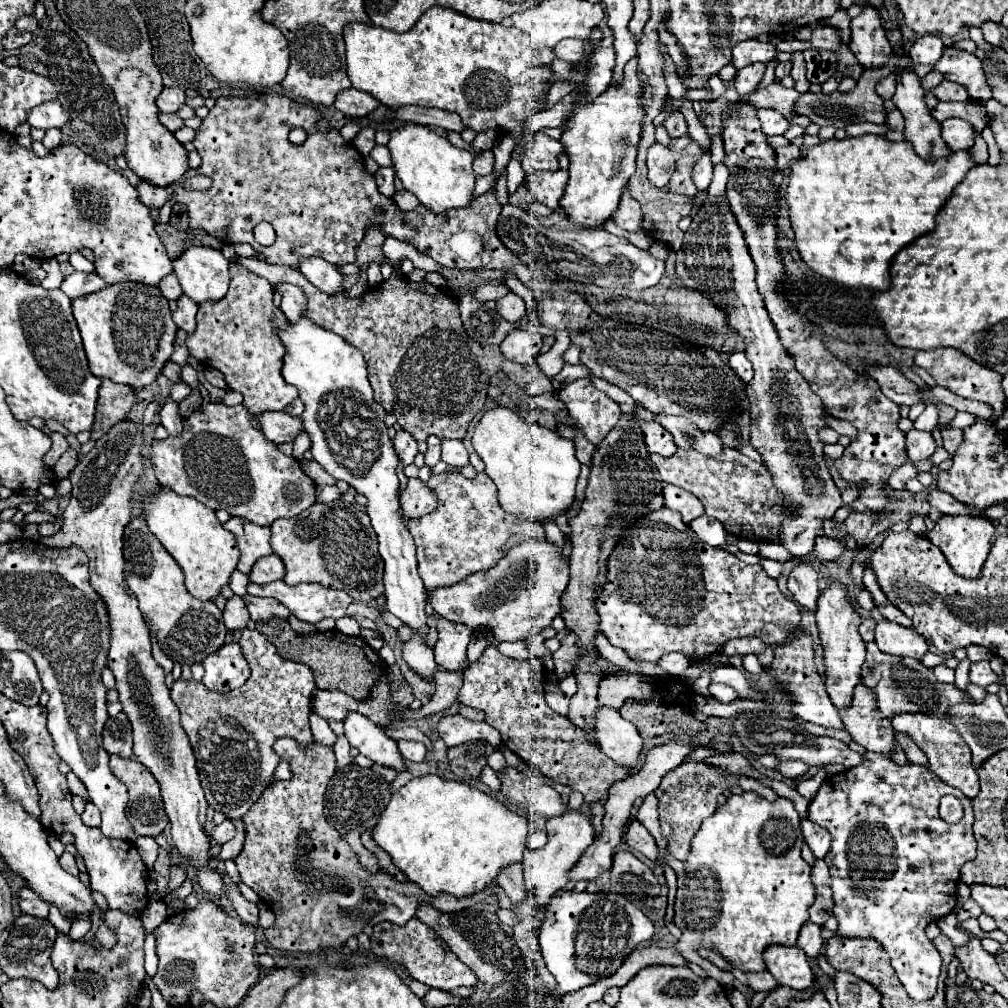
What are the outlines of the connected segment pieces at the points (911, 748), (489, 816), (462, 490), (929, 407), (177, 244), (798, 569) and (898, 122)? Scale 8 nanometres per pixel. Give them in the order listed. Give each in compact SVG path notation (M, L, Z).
M896 734L896 738L900 740L900 744L902 744L902 748L904 748L908 760L910 760L912 764L926 766L928 760L924 758L924 752L920 752L920 748L916 748L916 744L912 744L912 740L908 740L908 736L900 736L900 734Z
M432 774L412 778L406 786L394 792L390 804L380 814L378 824L372 828L372 840L390 854L392 864L400 868L410 882L418 884L428 896L450 894L454 898L466 898L482 892L498 876L500 868L520 862L528 834L530 824L524 816L508 810L498 800L470 788L468 784L442 780Z
M456 472L436 474L430 476L426 484L436 494L438 506L418 520L408 520L406 528L416 542L418 572L428 594L440 586L458 584L474 572L490 570L516 544L544 540L544 528L540 524L528 524L526 520L516 520L516 516L506 516L496 502L496 486L484 472L476 474L472 480Z
M926 404L924 412L918 416L918 420L914 421L914 428L926 432L934 432L936 428L940 428L938 408L934 404Z
M156 224L156 232L162 244L166 246L170 260L176 260L184 250L188 250L188 246L210 246L210 248L222 246L220 240L204 236L204 232L178 232L170 224Z
M796 564L788 578L788 590L794 594L798 604L806 608L814 608L816 598L820 596L818 572L808 564Z
M897 110L887 111L887 124L892 131L904 130L904 118L901 112Z

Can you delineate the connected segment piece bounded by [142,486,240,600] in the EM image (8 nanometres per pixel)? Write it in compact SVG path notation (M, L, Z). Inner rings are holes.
M158 486L142 498L142 518L146 520L150 532L166 548L166 552L182 568L188 592L200 600L216 598L220 588L228 584L230 574L236 570L240 552L236 548L236 538L224 530L214 510L194 498L180 496L166 486Z

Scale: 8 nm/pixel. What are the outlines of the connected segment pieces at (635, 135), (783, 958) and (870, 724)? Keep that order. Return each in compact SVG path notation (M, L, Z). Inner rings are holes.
M632 58L626 64L624 70L624 80L618 86L608 86L604 94L600 94L594 102L590 104L580 104L572 116L572 120L564 126L562 134L562 144L564 150L570 158L570 178L564 190L564 196L560 198L560 208L566 212L566 216L572 222L580 222L580 228L584 230L594 230L602 228L606 220L612 218L612 214L618 208L620 202L620 192L624 190L626 182L636 170L636 148L640 142L640 132L642 132L642 120L644 120L644 110L640 106L640 80L636 74L636 58Z
M770 946L764 950L764 962L766 970L782 986L804 990L814 982L808 958L798 946Z
M862 682L854 688L854 700L852 706L840 712L844 728L850 732L852 740L864 746L868 752L892 754L894 746L894 730L890 726L890 720L882 716L876 704L874 692L864 686Z

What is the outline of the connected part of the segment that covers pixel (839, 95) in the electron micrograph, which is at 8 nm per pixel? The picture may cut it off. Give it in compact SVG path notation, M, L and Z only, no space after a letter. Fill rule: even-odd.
M864 72L862 78L858 80L856 88L850 92L832 92L832 94L812 94L806 92L802 94L796 104L794 104L794 112L808 116L810 122L818 124L818 126L834 126L834 128L846 128L848 124L858 124L858 122L874 122L874 124L884 124L886 122L886 108L882 98L874 92L876 82L880 80L878 72Z

